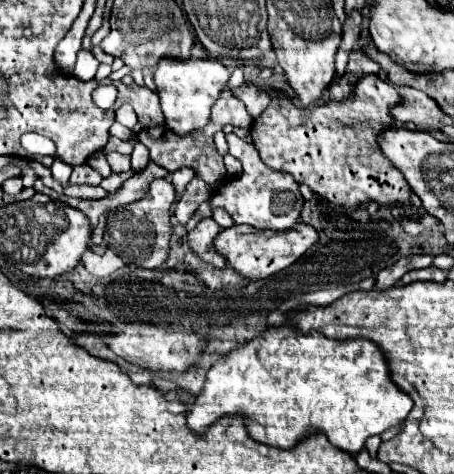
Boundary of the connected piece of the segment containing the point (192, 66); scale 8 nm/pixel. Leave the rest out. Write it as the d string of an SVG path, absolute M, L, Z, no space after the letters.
M162 59L154 73L154 83L166 117L166 127L170 127L176 135L188 135L190 131L198 131L206 127L206 123L210 121L210 109L220 97L220 93L226 89L228 79L230 79L230 71L218 61Z

